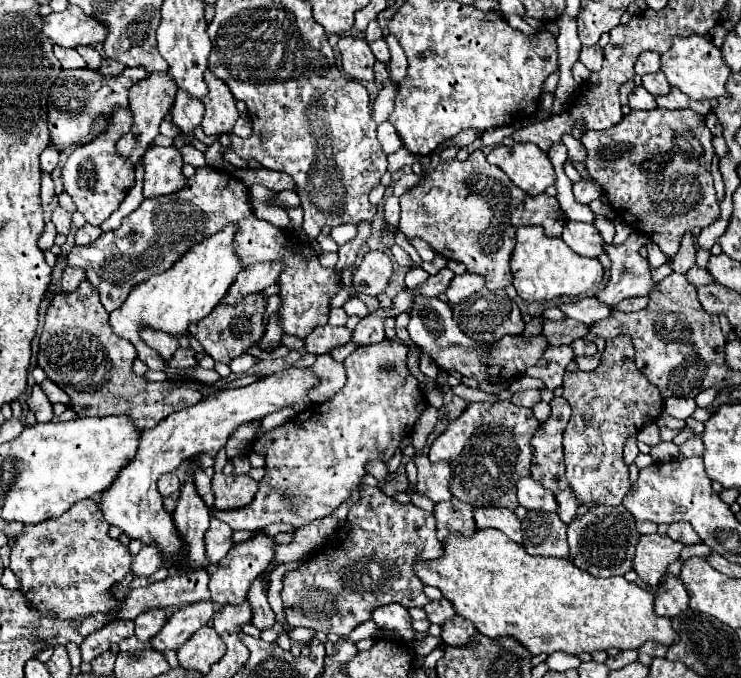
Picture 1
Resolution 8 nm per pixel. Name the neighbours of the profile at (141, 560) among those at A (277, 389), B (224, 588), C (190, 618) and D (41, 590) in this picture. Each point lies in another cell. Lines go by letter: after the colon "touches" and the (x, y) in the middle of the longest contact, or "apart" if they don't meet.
A: touches (158, 549)
B: apart
C: apart
D: touches (131, 563)

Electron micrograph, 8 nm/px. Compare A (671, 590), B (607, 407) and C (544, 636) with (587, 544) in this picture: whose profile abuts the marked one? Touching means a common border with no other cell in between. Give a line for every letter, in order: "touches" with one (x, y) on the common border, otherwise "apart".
A: apart
B: touches (605, 505)
C: touches (589, 572)

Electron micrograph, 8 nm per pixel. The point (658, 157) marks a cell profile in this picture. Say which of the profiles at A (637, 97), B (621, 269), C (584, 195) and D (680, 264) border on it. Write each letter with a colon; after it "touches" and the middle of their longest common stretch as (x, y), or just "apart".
A: touches (644, 109)
B: touches (642, 233)
C: touches (599, 185)
D: touches (679, 247)

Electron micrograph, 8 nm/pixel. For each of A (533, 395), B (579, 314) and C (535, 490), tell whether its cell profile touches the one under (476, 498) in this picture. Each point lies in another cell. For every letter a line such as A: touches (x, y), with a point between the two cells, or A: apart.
A: touches (519, 405)
B: apart
C: touches (515, 488)

